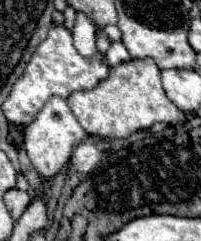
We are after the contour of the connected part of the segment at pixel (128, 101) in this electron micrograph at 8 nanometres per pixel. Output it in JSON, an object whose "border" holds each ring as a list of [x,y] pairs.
{"border":[[[152,58],[110,66],[108,76],[100,80],[94,90],[72,92],[72,96],[68,96],[68,106],[88,134],[98,134],[102,138],[126,138],[132,132],[150,128],[156,122],[174,126],[182,116],[182,110],[168,100],[160,84],[160,68]]]}

